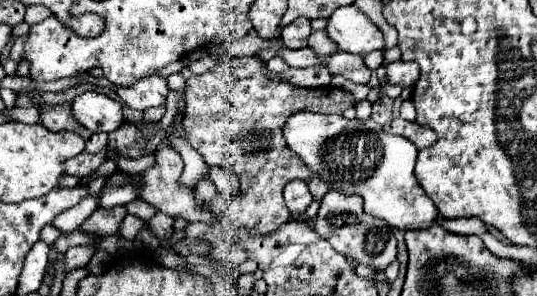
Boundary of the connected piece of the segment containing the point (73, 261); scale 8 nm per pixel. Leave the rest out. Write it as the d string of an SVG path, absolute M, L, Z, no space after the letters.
M74 246L70 248L70 252L66 252L64 256L64 272L72 272L76 268L84 268L88 262L90 262L90 256L92 256L94 248L90 246Z

